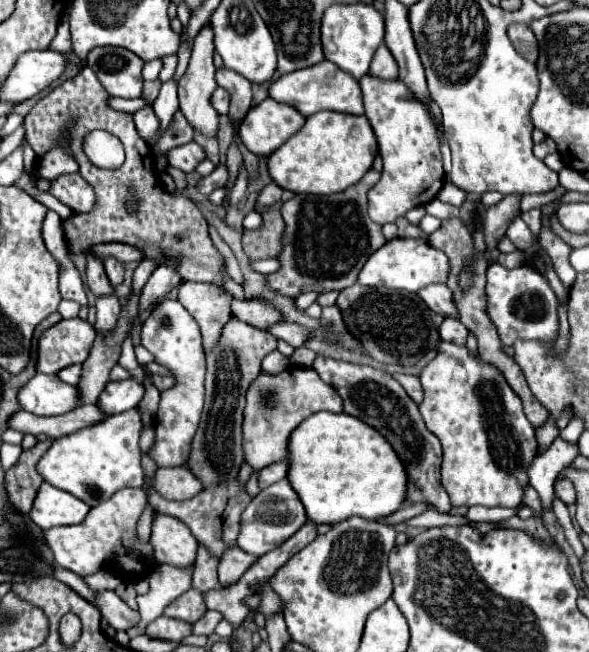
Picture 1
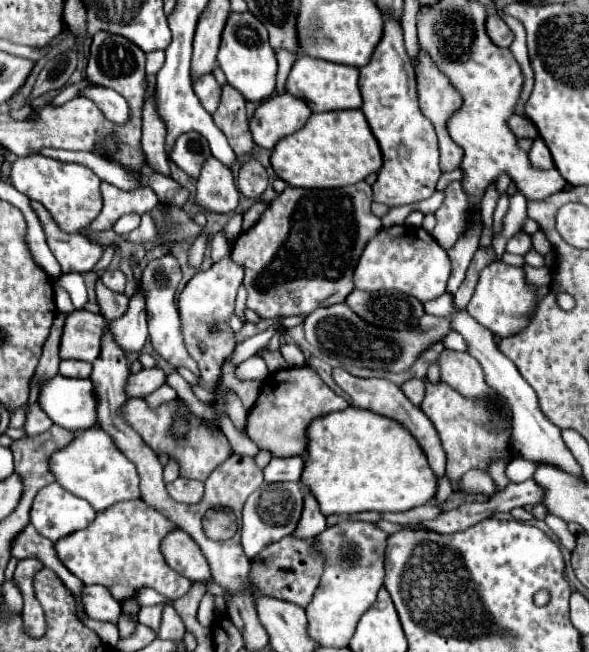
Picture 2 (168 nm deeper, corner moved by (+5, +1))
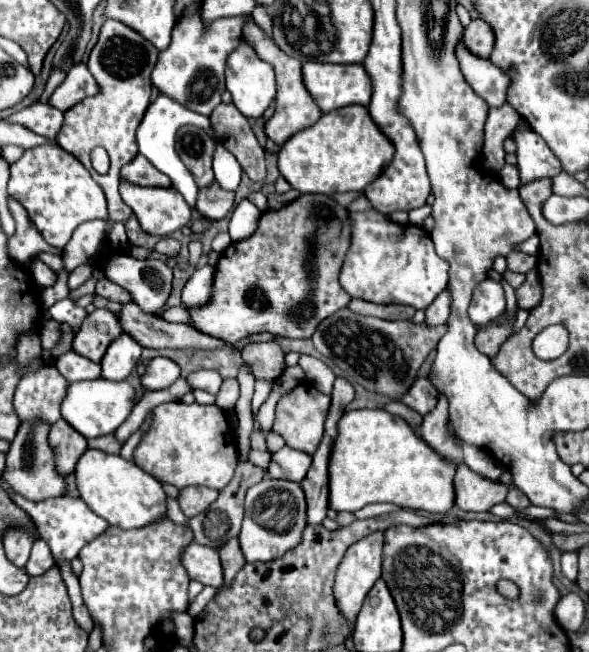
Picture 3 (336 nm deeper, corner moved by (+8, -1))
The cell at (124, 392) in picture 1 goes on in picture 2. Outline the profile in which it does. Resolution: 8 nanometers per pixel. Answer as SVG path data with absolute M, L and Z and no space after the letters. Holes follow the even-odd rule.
M157 367L153 369L141 369L137 375L129 375L127 385L125 385L125 393L127 397L147 397L149 393L153 393L161 383L165 383L165 373Z

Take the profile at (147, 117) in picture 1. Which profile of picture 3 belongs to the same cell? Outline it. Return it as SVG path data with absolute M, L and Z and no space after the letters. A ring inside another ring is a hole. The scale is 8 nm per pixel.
M76 63L74 67L70 67L66 79L56 87L56 91L48 97L48 105L60 109L60 111L68 111L72 109L78 101L82 101L88 95L98 93L98 85L94 83L94 77L88 71L88 65Z

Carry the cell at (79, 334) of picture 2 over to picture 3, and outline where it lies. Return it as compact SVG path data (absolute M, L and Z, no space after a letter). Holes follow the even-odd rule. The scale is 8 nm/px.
M96 309L94 313L90 313L84 319L80 331L74 337L72 349L78 351L80 355L88 357L90 361L100 363L108 345L122 333L124 331L120 327L116 313L112 313L108 309Z

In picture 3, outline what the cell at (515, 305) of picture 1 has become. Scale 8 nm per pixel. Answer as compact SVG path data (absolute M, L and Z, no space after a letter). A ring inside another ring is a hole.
M486 279L478 285L478 291L474 291L474 299L470 303L470 319L474 325L488 325L490 321L498 319L506 309L504 289L498 281Z

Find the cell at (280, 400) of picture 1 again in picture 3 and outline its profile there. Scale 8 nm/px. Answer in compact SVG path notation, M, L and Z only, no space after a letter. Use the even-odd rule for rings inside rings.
M300 383L292 393L284 395L278 405L276 405L276 419L274 419L274 431L278 431L288 447L298 449L298 451L306 451L308 455L312 455L318 449L318 443L324 435L324 421L328 415L328 407L330 407L330 397L320 393L312 383Z

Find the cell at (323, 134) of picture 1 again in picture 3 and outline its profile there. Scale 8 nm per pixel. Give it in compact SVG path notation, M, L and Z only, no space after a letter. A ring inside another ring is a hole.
M348 105L324 113L312 127L292 135L278 151L278 169L292 189L300 193L362 191L388 167L394 155L394 145L390 143L372 121L368 107Z

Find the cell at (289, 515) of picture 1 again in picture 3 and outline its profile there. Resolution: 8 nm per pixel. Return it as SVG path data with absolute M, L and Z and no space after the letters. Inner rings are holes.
M266 477L248 489L244 509L246 513L238 539L248 563L268 563L278 559L302 541L302 531L306 527L306 499L300 483Z

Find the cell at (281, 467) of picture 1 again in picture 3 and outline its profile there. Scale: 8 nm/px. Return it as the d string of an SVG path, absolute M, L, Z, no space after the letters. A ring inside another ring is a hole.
M284 447L272 455L268 473L274 479L288 479L300 483L306 477L310 465L312 465L312 455Z

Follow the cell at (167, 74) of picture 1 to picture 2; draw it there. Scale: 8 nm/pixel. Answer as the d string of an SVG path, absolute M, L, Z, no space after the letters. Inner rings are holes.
M155 91L151 97L145 99L143 105L143 151L147 155L147 165L151 165L153 169L157 169L163 175L169 175L169 159L165 153L165 123L161 121L159 113L157 113L157 97Z

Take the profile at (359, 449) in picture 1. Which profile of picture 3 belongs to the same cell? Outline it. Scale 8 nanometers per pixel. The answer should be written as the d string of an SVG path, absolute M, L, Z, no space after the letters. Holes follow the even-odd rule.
M384 409L346 411L338 423L338 439L330 455L330 509L358 511L370 503L394 503L398 507L446 513L454 507L456 463L434 451L402 417Z

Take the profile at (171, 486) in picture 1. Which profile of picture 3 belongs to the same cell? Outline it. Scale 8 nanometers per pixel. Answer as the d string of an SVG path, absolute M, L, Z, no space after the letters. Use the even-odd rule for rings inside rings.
M170 401L158 405L154 411L154 421L150 431L142 439L142 447L150 447L152 451L136 451L136 465L150 473L160 483L170 483L180 491L178 503L186 517L196 517L210 509L210 505L218 499L218 491L232 481L234 469L238 465L238 453L234 443L234 429L230 439L230 423L228 415L218 405L186 405L182 401ZM204 485L204 487L190 487ZM210 487L210 489L208 489ZM216 489L216 491L214 491Z

